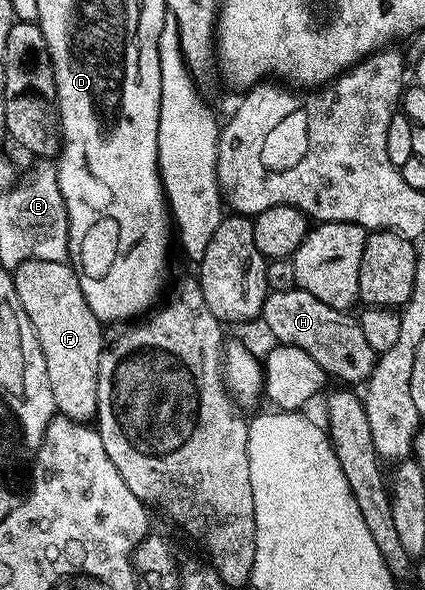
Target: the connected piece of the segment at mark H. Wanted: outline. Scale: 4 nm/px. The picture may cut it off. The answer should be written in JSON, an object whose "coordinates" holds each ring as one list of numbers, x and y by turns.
{"coordinates":[[299,289,286,292,269,291,262,312,262,323,268,326,270,334,277,344,285,343,302,349,318,365,322,365,325,376,341,379,344,385,363,385,372,375,378,353,370,349,366,337,360,328,359,318,348,311,339,311,328,305,322,305,316,297]]}

